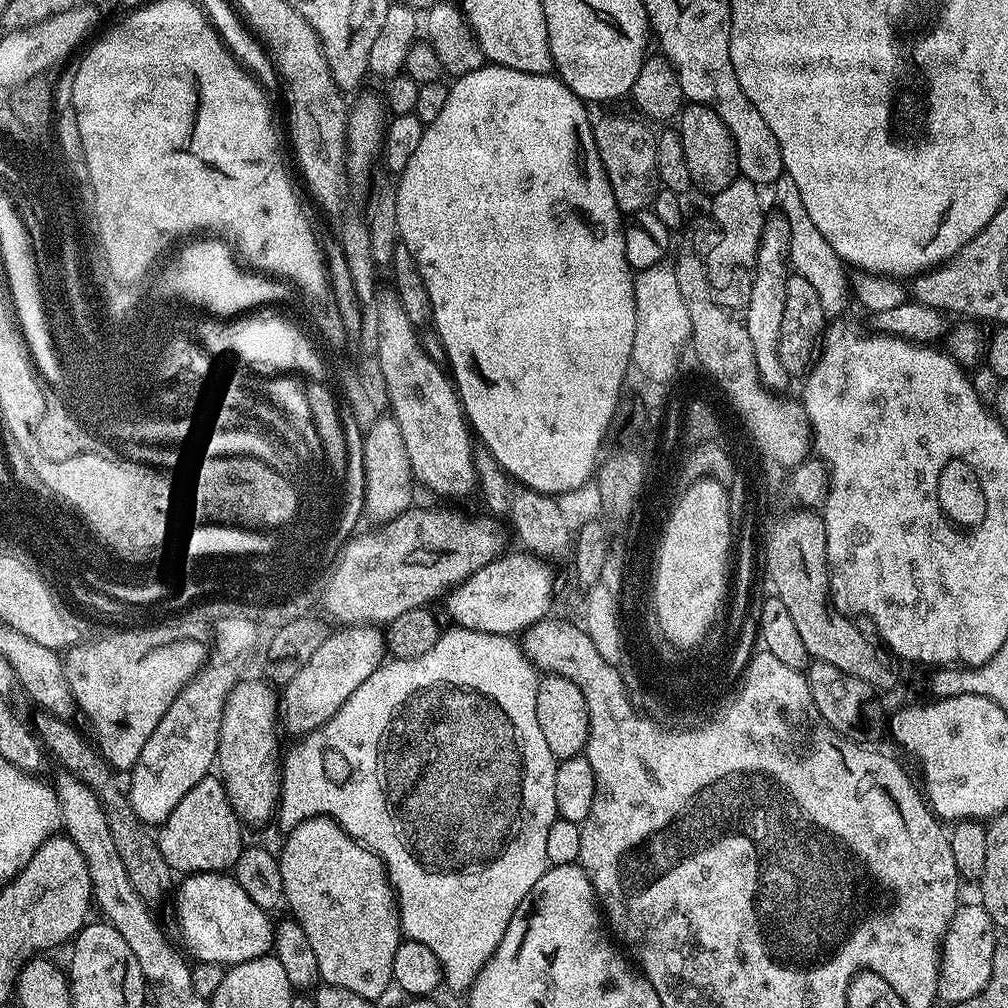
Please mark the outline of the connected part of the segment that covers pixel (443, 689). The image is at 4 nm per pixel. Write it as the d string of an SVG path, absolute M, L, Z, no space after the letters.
M455 626L441 631L438 642L422 658L413 660L389 659L381 664L350 698L321 728L306 736L299 744L297 752L289 754L282 762L282 779L279 781L278 818L284 830L297 828L304 820L315 816L328 816L346 834L360 841L365 848L375 852L384 864L392 891L396 893L396 907L400 910L400 931L407 939L422 942L429 950L434 950L438 958L442 980L454 991L471 989L476 976L486 966L488 959L498 950L518 902L534 890L534 882L542 878L550 865L546 858L546 838L550 826L558 819L554 802L554 774L558 763L550 754L546 738L538 727L538 669L526 655L525 649L511 636L491 636L485 632L475 632Z

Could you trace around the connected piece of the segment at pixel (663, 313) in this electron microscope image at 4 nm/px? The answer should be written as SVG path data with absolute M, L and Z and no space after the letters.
M661 262L641 268L634 276L634 346L632 351L636 360L648 372L649 376L663 379L671 375L675 365L676 352L683 344L685 333L688 332L688 317L680 305L677 292L675 267L671 263Z

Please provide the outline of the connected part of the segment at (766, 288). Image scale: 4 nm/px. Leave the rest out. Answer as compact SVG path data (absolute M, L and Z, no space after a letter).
M779 214L764 217L764 229L758 248L756 266L752 272L752 289L746 312L746 330L751 335L752 363L759 383L773 393L780 394L790 380L790 373L782 364L780 339L782 338L782 313L786 310L786 282L790 275L788 247L790 222Z

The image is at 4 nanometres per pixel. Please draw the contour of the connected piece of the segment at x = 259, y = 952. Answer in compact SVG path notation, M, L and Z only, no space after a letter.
M193 872L185 875L175 889L176 924L180 927L179 943L193 961L214 962L231 966L265 955L271 949L274 924L231 875L222 872Z

